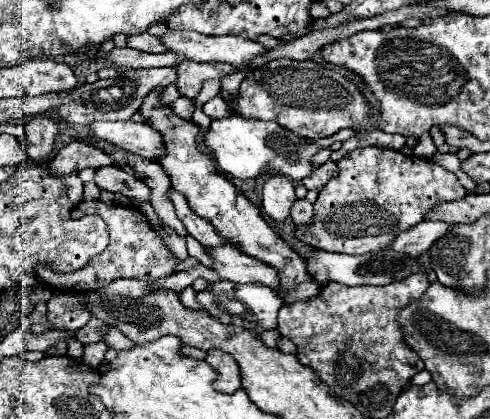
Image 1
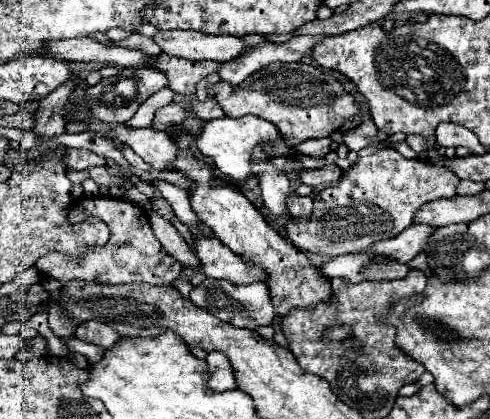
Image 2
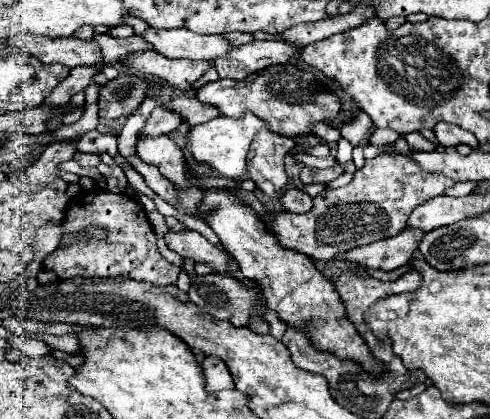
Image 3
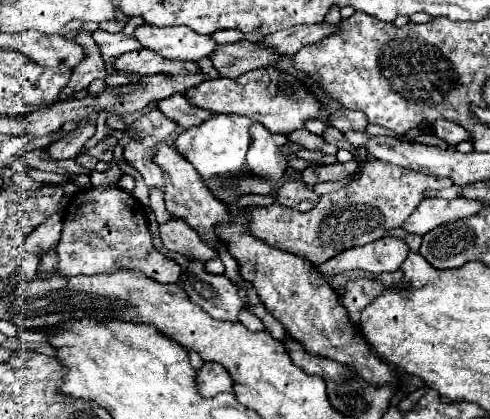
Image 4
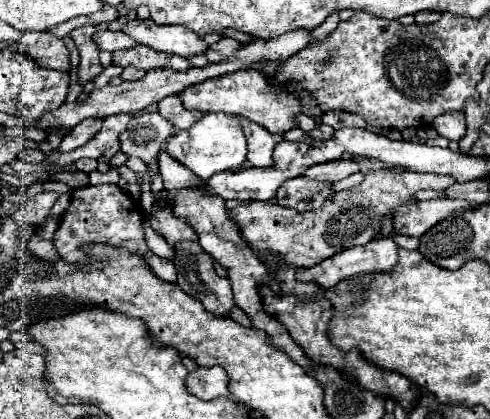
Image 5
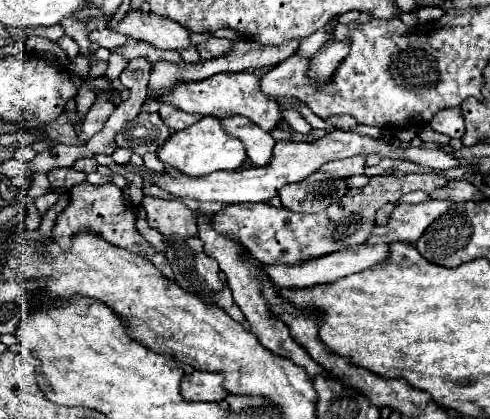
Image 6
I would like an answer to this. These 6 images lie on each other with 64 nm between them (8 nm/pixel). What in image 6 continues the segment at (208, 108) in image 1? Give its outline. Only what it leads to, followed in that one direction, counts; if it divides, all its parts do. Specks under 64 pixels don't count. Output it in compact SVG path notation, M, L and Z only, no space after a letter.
M160 104L158 114L164 120L164 124L168 124L170 130L184 130L202 118L200 114L186 114L186 112L182 112L170 104Z

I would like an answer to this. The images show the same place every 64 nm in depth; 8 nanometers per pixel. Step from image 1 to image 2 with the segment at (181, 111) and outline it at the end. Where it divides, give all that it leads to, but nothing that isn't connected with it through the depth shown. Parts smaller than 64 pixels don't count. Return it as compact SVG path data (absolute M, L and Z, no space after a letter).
M172 102L172 104L156 110L154 120L152 120L152 128L156 128L156 130L170 130L174 126L180 126L186 116L188 116L188 112Z

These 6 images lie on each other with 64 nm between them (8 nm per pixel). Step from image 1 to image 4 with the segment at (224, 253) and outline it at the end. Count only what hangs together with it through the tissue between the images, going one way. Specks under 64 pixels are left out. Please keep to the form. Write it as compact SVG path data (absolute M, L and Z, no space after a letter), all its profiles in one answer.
M170 218L166 224L160 224L158 230L160 230L160 238L168 250L198 258L202 262L216 258L216 252L212 248L208 248L200 240L200 236L190 226L186 226L182 220Z

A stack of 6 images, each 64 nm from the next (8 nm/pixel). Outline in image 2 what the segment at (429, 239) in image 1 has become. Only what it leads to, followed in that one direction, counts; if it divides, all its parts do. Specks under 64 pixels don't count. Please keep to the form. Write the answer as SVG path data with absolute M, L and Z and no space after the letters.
M412 224L408 230L400 232L400 236L382 240L380 244L376 244L376 248L368 250L368 256L384 256L384 258L392 258L392 260L400 260L402 264L410 262L426 244L428 234L434 228L424 226L424 224Z

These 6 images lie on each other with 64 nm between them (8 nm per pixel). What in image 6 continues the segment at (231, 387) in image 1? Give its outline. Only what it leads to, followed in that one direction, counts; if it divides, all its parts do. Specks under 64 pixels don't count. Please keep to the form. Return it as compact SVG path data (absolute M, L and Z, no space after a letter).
M198 372L186 374L180 384L180 394L188 402L220 402L226 398L226 390L222 386L224 376L216 372Z

